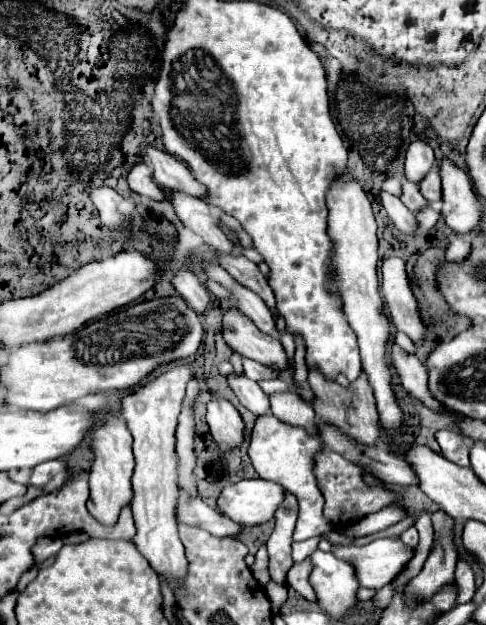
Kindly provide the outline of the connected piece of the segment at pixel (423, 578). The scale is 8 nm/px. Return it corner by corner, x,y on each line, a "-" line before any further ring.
434,511
430,517
434,525
434,545
422,571
408,585
408,599
428,599
454,577
458,561
458,549
454,545
454,519
444,511

